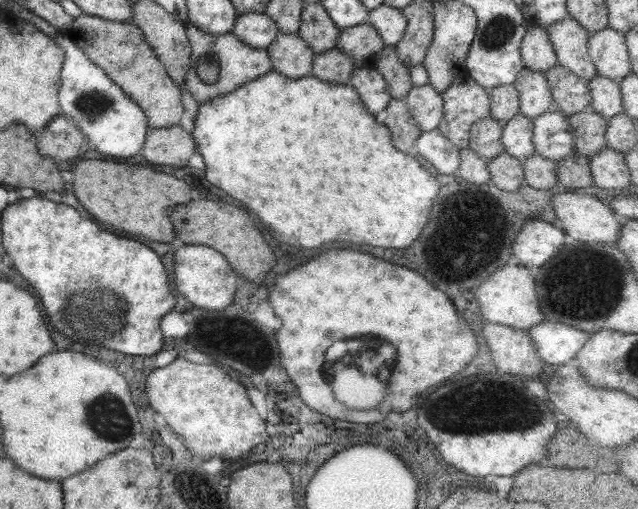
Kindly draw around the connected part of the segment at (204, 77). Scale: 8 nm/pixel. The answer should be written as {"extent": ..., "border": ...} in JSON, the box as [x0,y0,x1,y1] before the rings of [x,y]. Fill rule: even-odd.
{"extent":[183,24,271,104],"border":[[[186,24],[185,35],[191,46],[191,55],[183,87],[199,104],[204,104],[206,100],[212,100],[217,96],[224,96],[236,90],[241,84],[246,84],[258,76],[264,76],[271,70],[266,49],[250,48],[231,33],[204,34],[196,27]]]}

